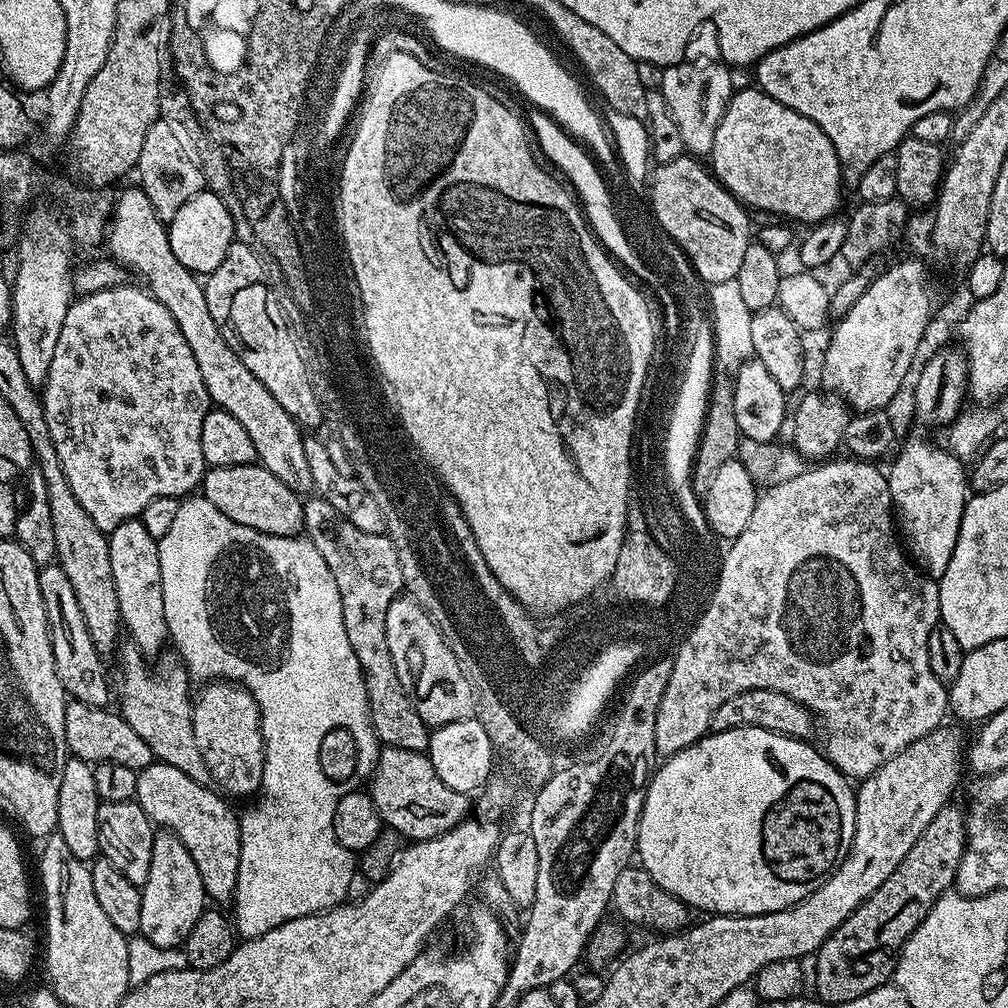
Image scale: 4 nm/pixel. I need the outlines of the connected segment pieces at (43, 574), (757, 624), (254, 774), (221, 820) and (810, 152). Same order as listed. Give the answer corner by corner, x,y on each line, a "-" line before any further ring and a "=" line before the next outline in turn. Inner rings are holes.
53,562
40,568
38,590
42,590
42,602
46,606
48,633
52,639
54,650
54,666
58,670
58,678
62,682
65,693
75,703
108,708
108,676
104,673
102,654
90,638
90,630
86,630
86,618
82,618
82,606
78,606
78,598
74,596
74,586
70,586
70,578
66,578
66,570
=
836,459
808,466
798,477
772,487
765,487
757,495
754,514
750,514
746,530
742,530
742,534
738,534
736,539
727,545
728,553
724,552
719,561
711,600
671,657
670,682
666,682
662,702
658,702
658,723
654,725
657,757
667,758
678,754
686,750
686,746
709,735
714,710
718,710
718,706
725,704
728,699
734,698
734,694
742,694
746,690
778,690
794,698
794,702
798,702
803,708
807,708
813,717
818,718
819,723
820,720
824,723
824,736
828,739
826,755
829,762
845,778
851,778
856,782
865,780
870,774
874,774
874,770
890,762
894,754
902,754
906,746
918,742
918,738
922,738
927,732
933,732
945,723
944,712
946,716
949,711
948,688
942,682
938,682
938,678
934,678
934,670
930,670
930,654
926,654
930,630
934,630
940,623
939,583
920,571
906,555
898,539
887,475
883,471
879,472
876,469
879,467
875,463
866,460
=
227,680
208,682
201,688
204,689
200,692
200,700
198,696
192,705
194,742
198,742
202,758
206,758
213,781
225,793
233,792
236,796
259,793
264,773
264,739
260,711
254,698
245,688
=
154,762
137,772
136,777
138,778
136,803
142,806
142,810
147,816
154,818
157,825
163,826
167,831
175,834
182,842
182,846
186,846
186,850
190,850
190,858
194,858
194,866
198,866
198,874
202,874
205,897
209,901
217,900
220,904
231,905
238,886
240,816
232,813
231,806
223,800
225,797
215,787
194,782
194,778
182,774
182,770
177,770
169,764
=
759,87
733,91
726,114
718,122
718,134
714,134
711,160
716,179
749,209
777,212
777,217
789,221
805,220
808,226
837,215
842,181
830,138
810,118
782,106

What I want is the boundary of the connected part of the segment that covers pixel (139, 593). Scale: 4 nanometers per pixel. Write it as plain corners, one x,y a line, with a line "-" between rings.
139,518
122,522
116,529
107,533
110,550
110,574
114,574
114,590
118,594
118,610
121,625
132,635
131,643
145,658
156,658
165,651
164,643
170,637
166,626
166,602
162,598
162,566
160,565
160,545
142,526

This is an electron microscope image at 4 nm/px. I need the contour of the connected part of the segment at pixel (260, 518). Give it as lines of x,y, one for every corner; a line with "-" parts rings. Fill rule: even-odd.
259,463
209,467
202,481
202,496
214,502
230,522
250,526
250,530
275,536
299,536
304,532
304,500

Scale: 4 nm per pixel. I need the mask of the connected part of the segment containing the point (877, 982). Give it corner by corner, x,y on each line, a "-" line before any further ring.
946,806
934,814
934,822
922,830
918,842
910,846
910,854
898,862
894,874
860,903
814,953
815,995
825,1005
839,1006
889,983
896,971
892,966
893,953
904,947
910,934
930,914
934,902
955,885
956,871
968,842
968,826
965,809
952,807

